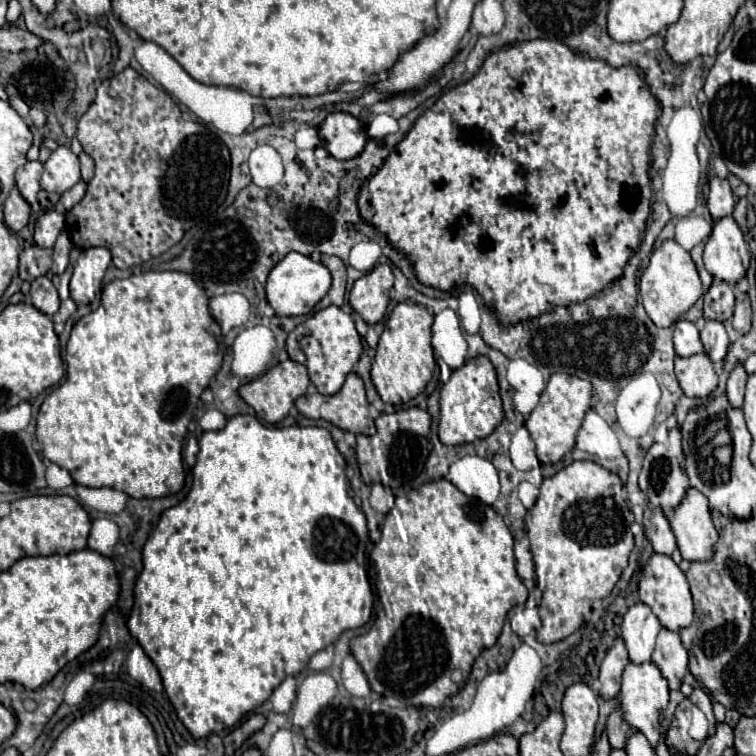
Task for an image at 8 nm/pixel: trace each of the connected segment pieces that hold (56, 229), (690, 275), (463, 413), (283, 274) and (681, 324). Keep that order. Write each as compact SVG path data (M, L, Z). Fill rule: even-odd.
M49 210L35 222L35 242L41 248L53 248L57 234L65 228L65 214L57 210Z
M665 240L659 248L653 250L649 258L649 266L643 270L639 278L639 294L645 306L645 312L657 326L671 326L679 320L683 312L687 312L703 294L701 280L697 268L691 260L691 254L683 250L675 240Z
M475 356L467 360L461 368L451 372L451 378L443 384L439 392L441 418L439 418L439 440L447 446L473 442L477 438L487 438L503 420L503 404L499 396L497 370L487 356Z
M289 252L281 262L277 262L267 276L267 302L277 316L301 316L309 314L315 304L327 294L331 286L331 274L321 262L313 262L309 256L299 252Z
M679 320L675 324L675 352L677 356L693 356L697 352L703 352L703 344L699 340L699 330L691 320Z

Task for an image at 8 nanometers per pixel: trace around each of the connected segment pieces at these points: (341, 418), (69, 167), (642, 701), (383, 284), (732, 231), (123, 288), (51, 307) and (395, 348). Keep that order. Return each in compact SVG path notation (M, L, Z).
M351 372L343 384L343 388L333 394L333 396L325 396L325 394L313 394L313 396L301 396L297 402L295 402L297 410L307 416L307 418L323 418L323 420L329 420L331 424L339 426L341 430L349 430L353 434L367 434L367 436L373 436L376 433L374 415L369 415L370 403L365 398L365 386L363 386L363 380L359 374Z
M59 146L55 152L51 152L43 166L45 170L41 176L41 188L47 192L63 194L81 180L79 160L67 146Z
M629 662L623 672L623 682L621 682L621 706L625 714L623 718L629 722L631 728L641 730L651 742L651 746L657 746L659 742L659 724L663 720L663 712L667 704L669 704L669 688L659 668L655 668L655 664L651 662L643 662L643 664Z
M377 264L371 272L355 280L351 292L349 292L349 302L353 310L367 322L375 324L381 322L387 304L389 304L389 290L393 286L393 272L389 264Z
M733 216L715 220L713 232L705 244L703 262L711 276L721 278L727 284L735 284L745 276L751 256Z
M145 272L137 276L129 276L125 280L111 280L105 284L101 294L101 306L91 312L89 316L83 316L71 330L71 338L67 342L67 376L65 380L43 400L39 416L37 416L37 440L43 448L43 456L57 466L65 468L75 484L89 486L89 488L113 488L121 490L131 498L161 498L177 494L183 488L185 472L183 472L183 438L187 432L187 426L193 418L193 412L197 408L201 392L209 386L211 378L221 368L221 328L209 314L209 304L205 292L187 276L185 272Z
M41 276L31 282L31 302L35 308L39 308L43 314L53 316L59 310L59 296L55 286L47 276Z
M401 302L389 314L385 322L385 330L377 344L373 366L371 366L371 380L383 402L389 402L393 406L407 404L431 380L435 370L435 356L431 346L431 324L433 324L433 314L419 304Z

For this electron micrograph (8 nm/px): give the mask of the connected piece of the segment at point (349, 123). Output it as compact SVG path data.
M345 112L329 114L319 126L321 148L325 148L337 160L349 160L361 154L367 136L365 126Z

